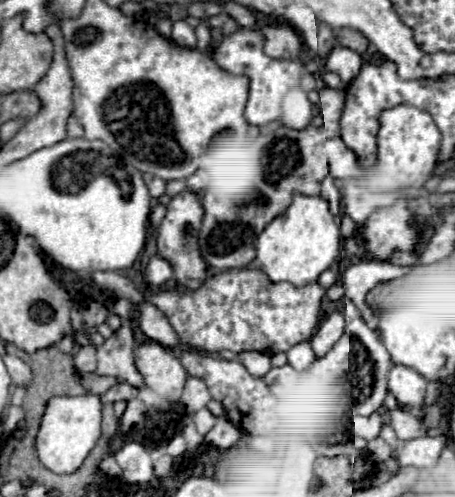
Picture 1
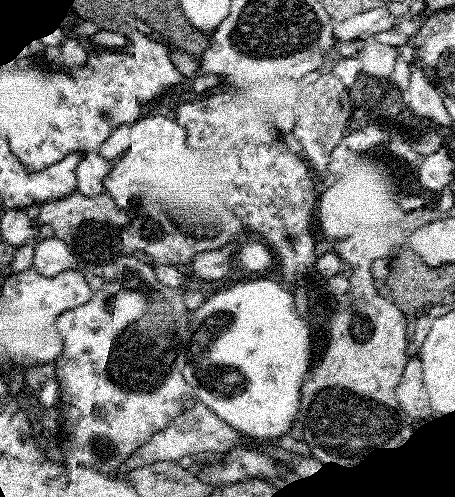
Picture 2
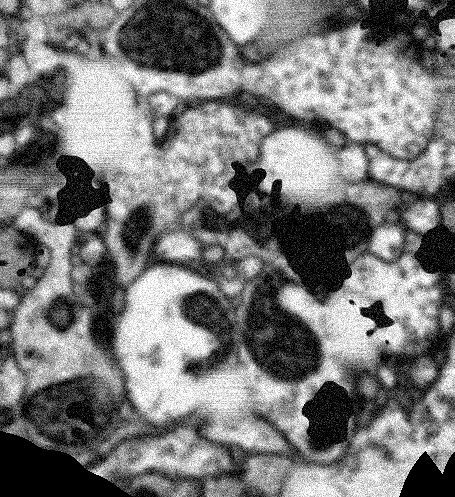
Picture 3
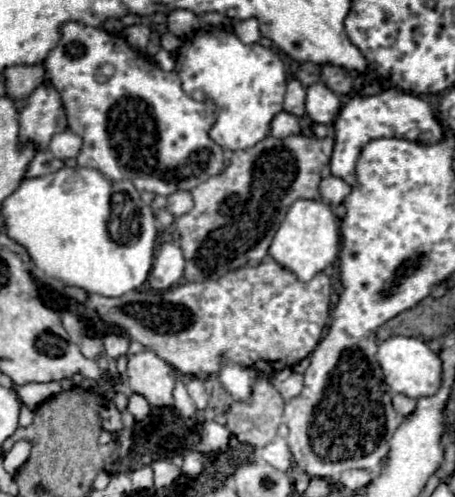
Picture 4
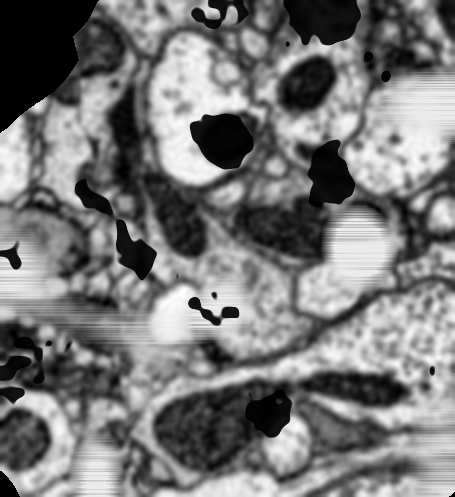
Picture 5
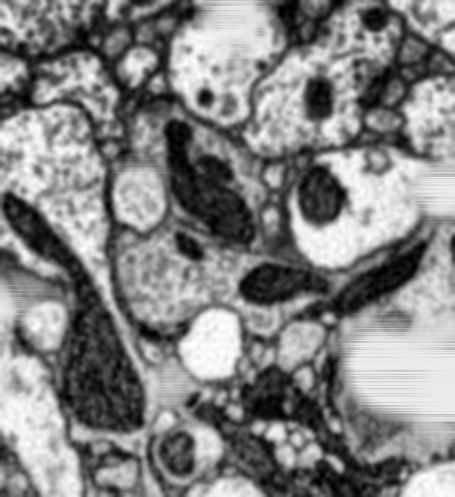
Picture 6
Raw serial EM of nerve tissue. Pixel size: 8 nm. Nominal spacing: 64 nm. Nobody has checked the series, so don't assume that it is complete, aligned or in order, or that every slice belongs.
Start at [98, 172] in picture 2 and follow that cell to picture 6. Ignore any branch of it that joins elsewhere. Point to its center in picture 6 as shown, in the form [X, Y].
[110, 149]

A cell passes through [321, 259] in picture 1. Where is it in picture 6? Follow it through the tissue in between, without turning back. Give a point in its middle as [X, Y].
[137, 198]

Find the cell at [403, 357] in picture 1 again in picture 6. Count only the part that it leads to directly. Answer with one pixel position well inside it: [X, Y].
[44, 326]

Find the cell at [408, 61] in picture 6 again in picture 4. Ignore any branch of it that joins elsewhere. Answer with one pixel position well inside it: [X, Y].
[22, 80]

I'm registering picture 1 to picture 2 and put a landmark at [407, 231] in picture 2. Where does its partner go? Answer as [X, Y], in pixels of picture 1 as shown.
[100, 406]

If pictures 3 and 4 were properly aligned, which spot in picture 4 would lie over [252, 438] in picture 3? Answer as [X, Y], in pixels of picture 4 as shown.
[35, 113]

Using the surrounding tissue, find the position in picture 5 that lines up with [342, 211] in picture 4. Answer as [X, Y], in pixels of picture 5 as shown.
[369, 299]

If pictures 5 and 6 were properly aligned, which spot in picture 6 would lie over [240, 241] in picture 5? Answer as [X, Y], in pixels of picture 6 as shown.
[232, 247]

